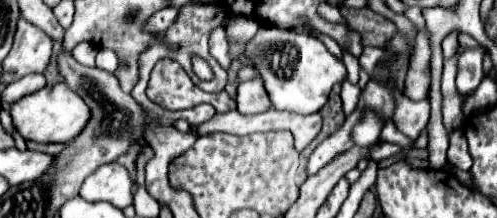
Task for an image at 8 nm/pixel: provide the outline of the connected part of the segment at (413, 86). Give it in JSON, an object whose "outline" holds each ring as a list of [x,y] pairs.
{"outline":[[[427,30],[417,36],[417,52],[413,52],[413,64],[405,80],[405,94],[411,100],[423,100],[431,88],[431,40]]]}

